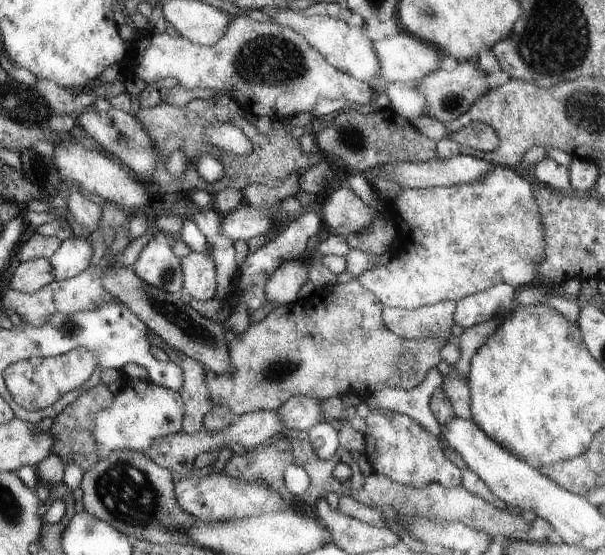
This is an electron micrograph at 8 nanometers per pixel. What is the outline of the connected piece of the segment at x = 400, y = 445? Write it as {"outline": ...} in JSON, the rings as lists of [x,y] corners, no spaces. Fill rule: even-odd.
{"outline":[[[369,409],[365,415],[365,457],[373,467],[375,475],[383,475],[383,479],[397,483],[399,487],[425,489],[429,485],[443,485],[447,489],[455,489],[461,485],[461,469],[457,469],[449,459],[443,457],[441,441],[431,431],[415,423],[411,417],[401,413],[377,415],[375,409]]]}

